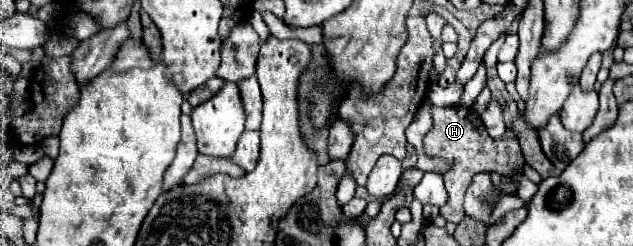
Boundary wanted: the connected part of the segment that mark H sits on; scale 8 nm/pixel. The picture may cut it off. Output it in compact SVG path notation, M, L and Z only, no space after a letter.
M446 106L446 108L432 108L434 114L434 128L424 136L424 154L428 158L442 158L450 164L450 168L442 174L446 190L448 190L448 204L442 206L440 216L444 216L446 222L458 224L464 218L464 192L472 180L474 174L478 172L488 172L488 174L510 174L514 166L520 166L524 162L524 156L520 152L518 138L514 130L506 130L506 134L500 140L494 140L488 136L482 118L472 110L464 106Z

